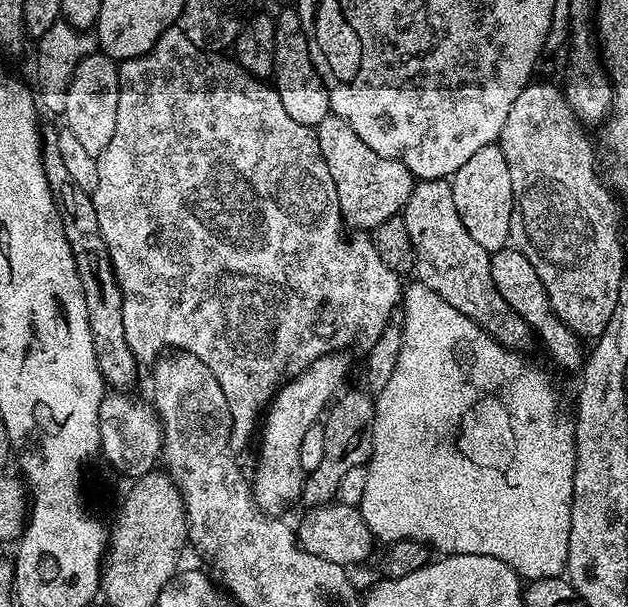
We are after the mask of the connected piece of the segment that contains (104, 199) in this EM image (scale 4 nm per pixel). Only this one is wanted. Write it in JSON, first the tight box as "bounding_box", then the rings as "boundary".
{"bounding_box":[91,25,403,564],"boundary":[[[174,25],[162,33],[159,41],[155,41],[155,45],[145,55],[140,55],[134,59],[126,59],[120,64],[119,113],[115,113],[115,133],[111,136],[111,141],[108,143],[107,149],[103,149],[103,153],[97,156],[97,168],[99,169],[99,185],[95,185],[95,189],[91,194],[93,196],[93,204],[95,205],[95,213],[99,217],[99,229],[103,233],[105,248],[111,257],[113,272],[119,281],[119,289],[123,297],[123,334],[127,336],[127,345],[131,345],[131,353],[142,364],[151,362],[160,351],[165,351],[168,347],[178,347],[181,350],[175,352],[174,355],[163,356],[154,365],[153,399],[151,398],[151,406],[157,412],[157,416],[161,418],[161,454],[163,456],[163,463],[166,463],[164,466],[167,468],[167,474],[175,481],[175,485],[183,497],[185,520],[189,522],[188,542],[191,544],[191,547],[194,547],[201,554],[201,559],[206,564],[209,564],[213,560],[213,509],[249,509],[249,511],[253,511],[258,507],[256,501],[253,500],[253,489],[246,472],[244,475],[241,472],[240,465],[233,463],[233,447],[235,450],[241,451],[248,445],[249,438],[252,435],[254,438],[255,428],[258,426],[259,416],[262,414],[263,408],[269,403],[277,388],[281,386],[286,377],[292,377],[301,371],[306,371],[319,357],[340,352],[342,349],[345,349],[343,347],[347,346],[348,343],[355,342],[356,339],[362,343],[362,348],[368,349],[372,346],[379,335],[383,333],[385,327],[394,318],[392,317],[393,310],[396,307],[398,310],[399,304],[402,302],[403,279],[402,276],[396,275],[391,269],[387,269],[387,265],[383,265],[383,257],[379,257],[372,238],[368,234],[353,233],[350,234],[353,235],[350,239],[345,239],[344,233],[346,234],[346,232],[343,230],[343,220],[341,210],[339,209],[339,193],[335,189],[335,181],[331,181],[331,172],[327,169],[327,161],[323,161],[323,153],[319,153],[319,141],[317,140],[316,130],[307,125],[299,125],[299,121],[294,121],[289,116],[287,109],[283,109],[283,101],[279,101],[279,93],[276,87],[270,85],[264,79],[257,79],[251,73],[247,73],[247,69],[240,67],[237,64],[236,58],[230,57],[228,54],[204,51],[195,45],[191,45],[191,41],[185,36],[184,30],[180,26]]]}

